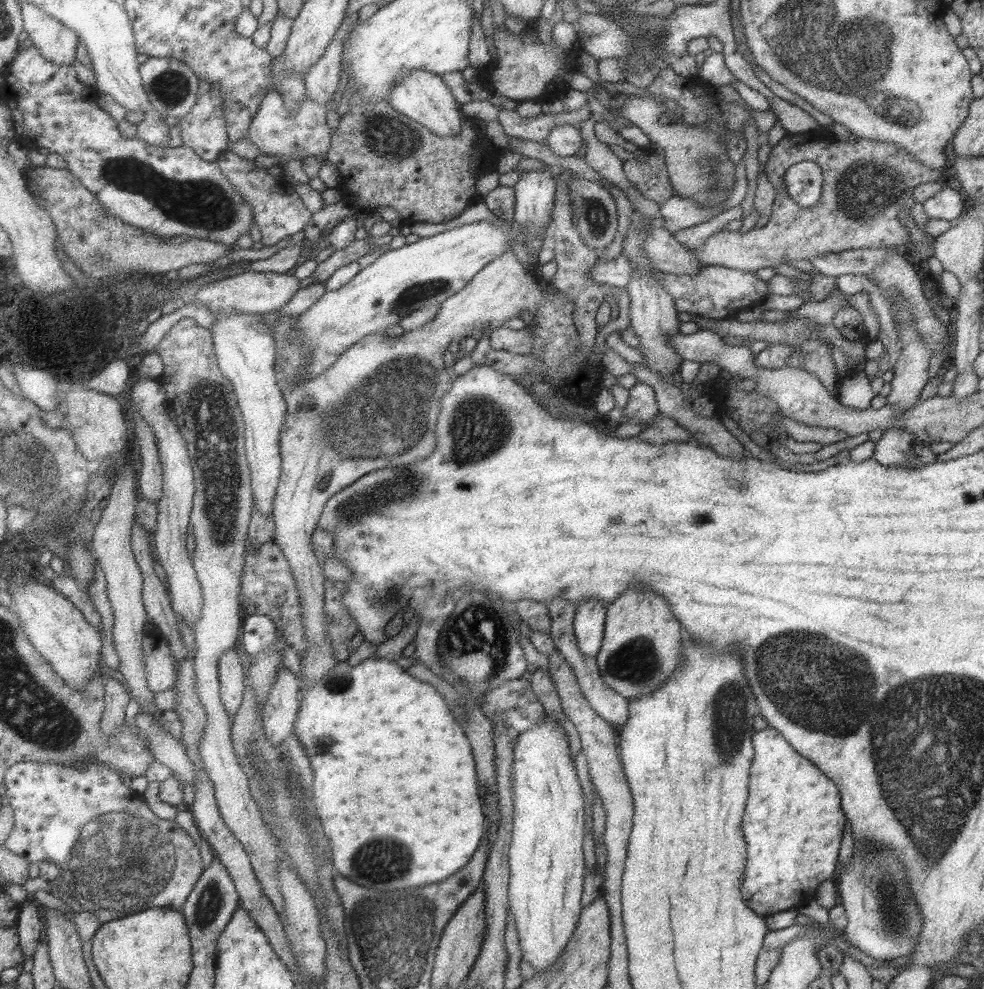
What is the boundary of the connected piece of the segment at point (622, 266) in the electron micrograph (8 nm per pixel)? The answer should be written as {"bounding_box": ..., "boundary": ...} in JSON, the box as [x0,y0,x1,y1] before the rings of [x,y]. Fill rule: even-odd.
{"bounding_box":[588,253,635,289],"boundary":[[[621,253],[610,260],[602,259],[599,256],[595,264],[589,269],[588,276],[599,286],[609,285],[624,289],[631,273],[635,273],[632,270],[632,264]]]}

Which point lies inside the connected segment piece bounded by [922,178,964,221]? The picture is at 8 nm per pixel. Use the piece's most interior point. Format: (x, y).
(946, 205)

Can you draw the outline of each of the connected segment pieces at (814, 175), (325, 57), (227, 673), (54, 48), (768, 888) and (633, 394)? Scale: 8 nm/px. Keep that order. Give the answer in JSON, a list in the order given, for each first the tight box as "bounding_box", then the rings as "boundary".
[{"bounding_box":[783,160,822,208],"boundary":[[[802,160],[791,165],[783,173],[786,193],[801,208],[814,205],[820,195],[822,172],[815,162]]]},{"bounding_box":[302,12,356,105],"boundary":[[[356,12],[344,16],[321,58],[304,74],[302,79],[307,99],[325,105],[337,90],[342,68],[342,40],[356,20]]]},{"bounding_box":[217,649,244,720],"boundary":[[[235,649],[225,651],[217,659],[217,678],[220,701],[231,720],[240,705],[244,689],[244,672]]]},{"bounding_box":[18,4,79,65],"boundary":[[[34,4],[18,5],[22,14],[22,28],[38,53],[52,63],[71,65],[79,41],[75,32]]]},{"bounding_box":[740,728,845,918],"boundary":[[[774,728],[754,731],[754,755],[749,767],[747,801],[743,808],[741,836],[746,844],[746,865],[740,884],[745,905],[763,918],[794,909],[803,900],[803,892],[813,892],[824,880],[835,880],[845,814],[840,808],[837,786],[823,776],[810,760],[803,758]]]},{"bounding_box":[621,382,658,425],"boundary":[[[636,382],[628,390],[628,399],[622,408],[621,420],[638,425],[653,418],[658,413],[654,398],[654,390],[650,386]]]}]

